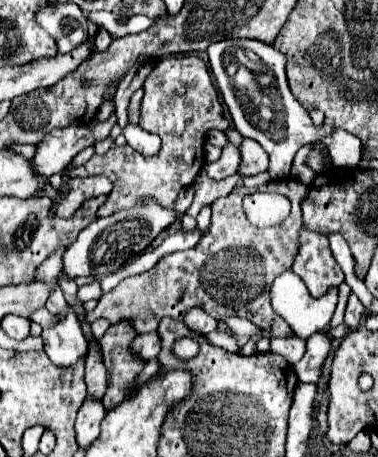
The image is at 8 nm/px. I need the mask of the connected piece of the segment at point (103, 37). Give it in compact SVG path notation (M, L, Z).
M97 24L97 36L95 36L97 50L99 50L99 52L101 52L101 50L107 50L107 48L109 48L109 44L111 44L111 40L113 40L113 36L105 30L105 26Z

